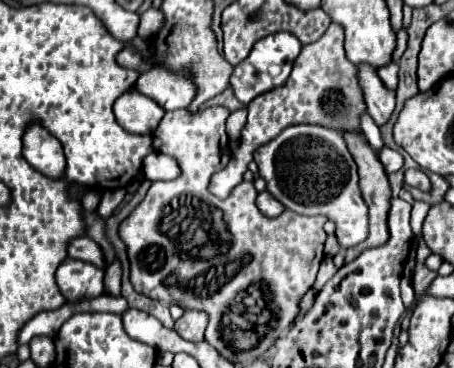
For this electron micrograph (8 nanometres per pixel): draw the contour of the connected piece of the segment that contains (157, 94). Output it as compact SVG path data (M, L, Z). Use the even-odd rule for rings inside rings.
M149 70L141 74L135 88L155 100L165 112L185 108L187 102L191 102L191 94L195 94L195 86L191 86L187 78L175 78L175 74L167 74L167 70Z

